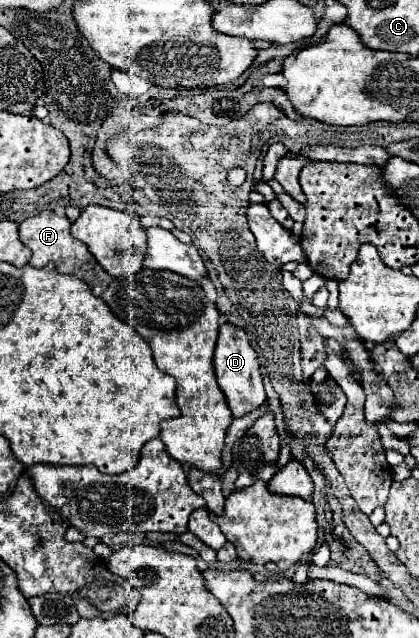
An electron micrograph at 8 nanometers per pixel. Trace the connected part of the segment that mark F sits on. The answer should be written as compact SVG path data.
M41 211L39 215L25 219L19 225L19 239L23 245L27 245L31 249L33 257L31 257L29 265L33 265L33 267L45 267L49 261L53 261L57 265L59 273L77 275L91 287L93 295L97 295L97 297L101 297L105 287L111 283L111 275L107 275L103 271L103 267L99 267L95 257L89 253L87 245L83 245L81 241L77 241L71 235L71 221L65 215L57 215L53 211Z

